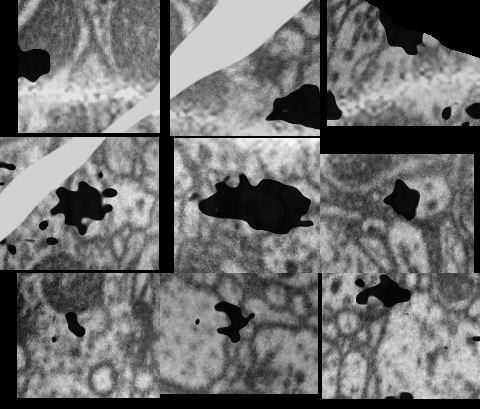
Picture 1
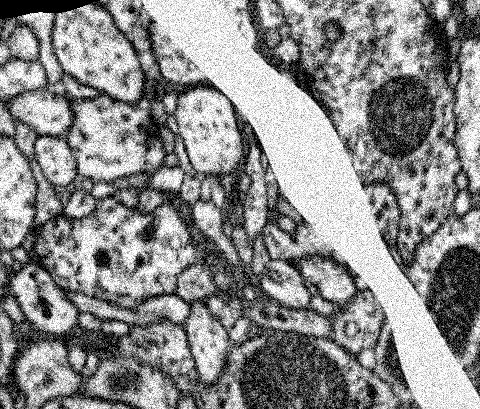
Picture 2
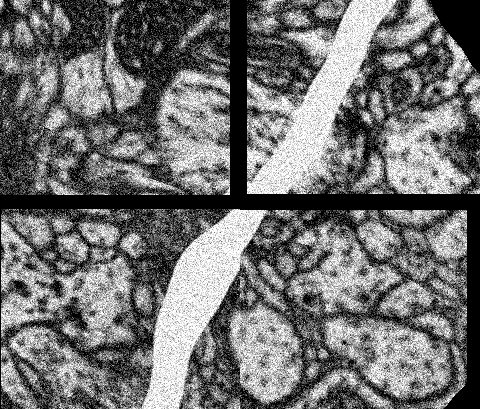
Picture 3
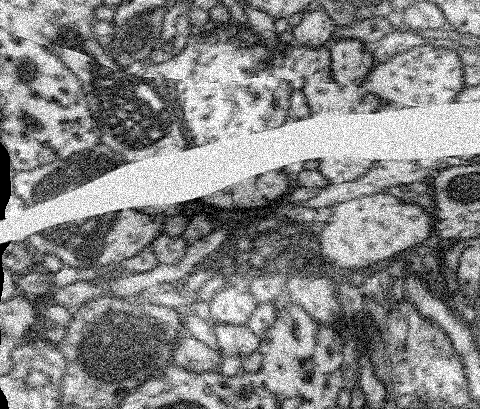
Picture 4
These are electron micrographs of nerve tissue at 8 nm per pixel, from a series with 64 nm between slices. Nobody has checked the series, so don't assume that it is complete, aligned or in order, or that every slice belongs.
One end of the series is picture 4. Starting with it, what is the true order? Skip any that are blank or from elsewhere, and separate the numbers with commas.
4, 3, 1, 2

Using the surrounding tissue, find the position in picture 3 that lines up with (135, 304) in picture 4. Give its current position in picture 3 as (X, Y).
(30, 143)

